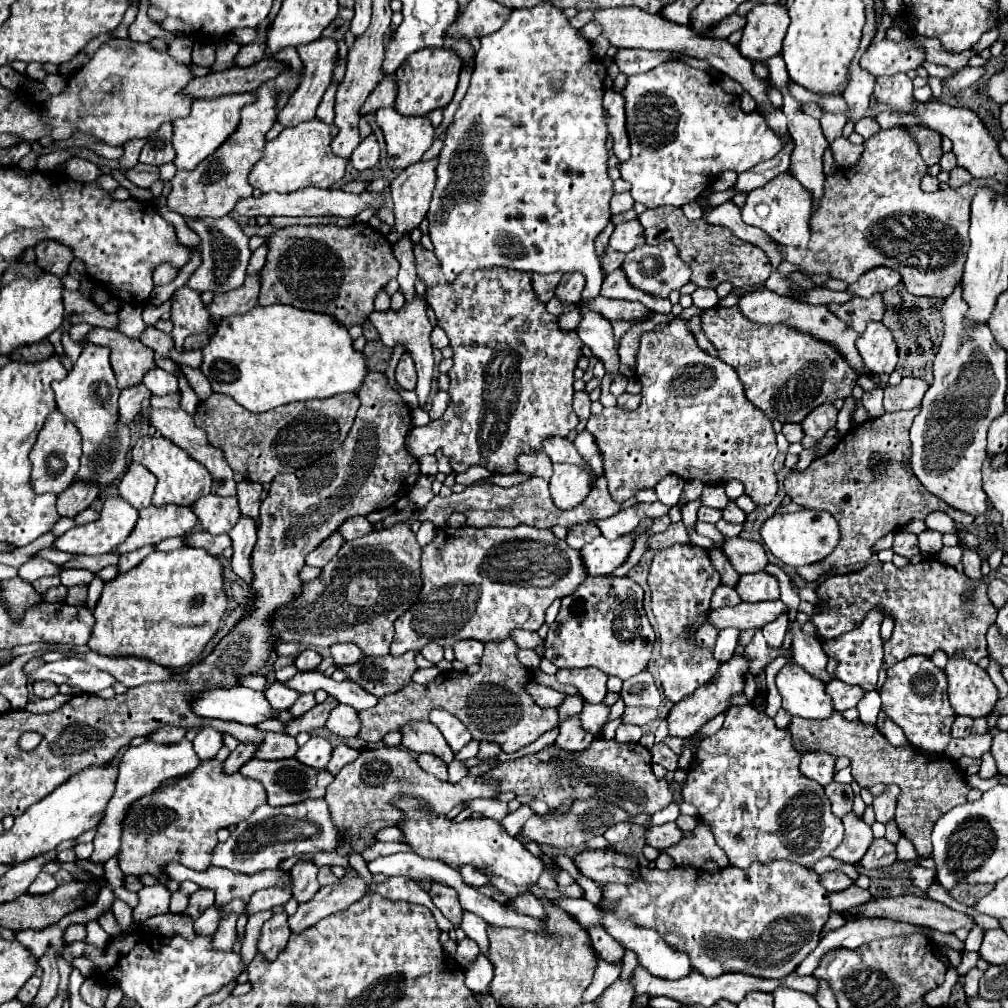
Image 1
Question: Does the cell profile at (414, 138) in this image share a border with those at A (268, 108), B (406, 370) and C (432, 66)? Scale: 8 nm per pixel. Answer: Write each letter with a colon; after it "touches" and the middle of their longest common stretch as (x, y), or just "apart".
A: apart
B: apart
C: touches (407, 115)

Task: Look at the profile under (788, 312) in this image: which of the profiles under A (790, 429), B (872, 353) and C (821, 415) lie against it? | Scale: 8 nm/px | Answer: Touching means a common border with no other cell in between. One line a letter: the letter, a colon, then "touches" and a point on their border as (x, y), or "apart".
A: apart
B: touches (858, 352)
C: apart

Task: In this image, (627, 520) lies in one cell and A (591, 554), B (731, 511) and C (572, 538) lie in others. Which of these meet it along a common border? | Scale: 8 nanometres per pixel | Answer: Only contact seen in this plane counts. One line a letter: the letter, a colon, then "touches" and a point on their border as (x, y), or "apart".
A: touches (613, 537)
B: apart
C: touches (598, 527)

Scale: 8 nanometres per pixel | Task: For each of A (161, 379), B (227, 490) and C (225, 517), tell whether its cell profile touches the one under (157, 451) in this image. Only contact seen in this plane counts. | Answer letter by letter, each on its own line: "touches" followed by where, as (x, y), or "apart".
A: apart
B: touches (192, 457)
C: touches (199, 498)

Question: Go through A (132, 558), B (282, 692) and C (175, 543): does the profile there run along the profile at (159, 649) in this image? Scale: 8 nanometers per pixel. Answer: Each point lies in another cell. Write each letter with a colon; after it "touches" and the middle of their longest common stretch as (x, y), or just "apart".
A: touches (137, 564)
B: apart
C: touches (170, 550)

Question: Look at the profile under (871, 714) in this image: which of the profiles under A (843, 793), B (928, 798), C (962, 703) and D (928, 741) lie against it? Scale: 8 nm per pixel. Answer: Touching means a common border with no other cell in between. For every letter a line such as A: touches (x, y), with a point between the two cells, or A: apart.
A: apart
B: touches (866, 724)
C: apart
D: touches (880, 701)

